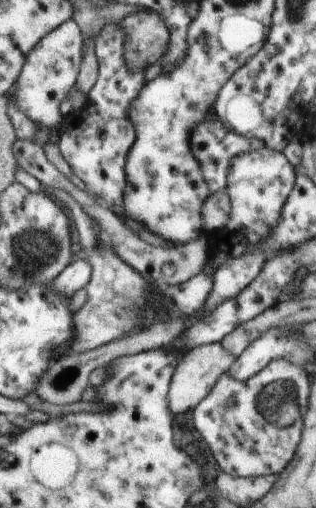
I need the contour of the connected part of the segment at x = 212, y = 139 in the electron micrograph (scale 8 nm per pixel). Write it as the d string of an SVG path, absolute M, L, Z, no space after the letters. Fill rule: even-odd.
M215 111L210 114L209 119L196 127L192 137L192 148L197 159L201 162L205 179L210 185L210 195L215 191L227 189L228 171L231 169L233 158L247 152L265 149L266 143L257 138L245 138L244 135L229 129L216 115Z

